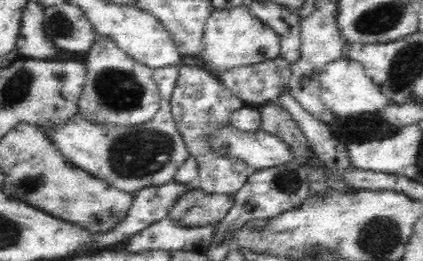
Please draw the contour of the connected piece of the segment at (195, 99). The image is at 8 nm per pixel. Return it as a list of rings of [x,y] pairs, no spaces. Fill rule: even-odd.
[[[181,65],[172,93],[168,98],[171,118],[187,153],[198,162],[198,183],[209,192],[234,193],[253,170],[247,160],[228,152],[219,141],[221,130],[231,130],[231,118],[237,110],[247,107],[246,101],[228,91],[205,70]]]

